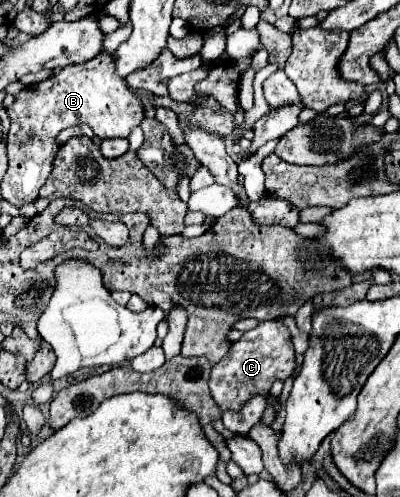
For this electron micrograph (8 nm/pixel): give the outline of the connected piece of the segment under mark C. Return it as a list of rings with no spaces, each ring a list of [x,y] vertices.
[[[264,320],[254,330],[244,332],[238,342],[232,344],[228,356],[224,356],[210,374],[210,392],[222,410],[238,410],[252,394],[268,394],[276,378],[286,380],[296,368],[294,346],[290,332],[282,320]]]

